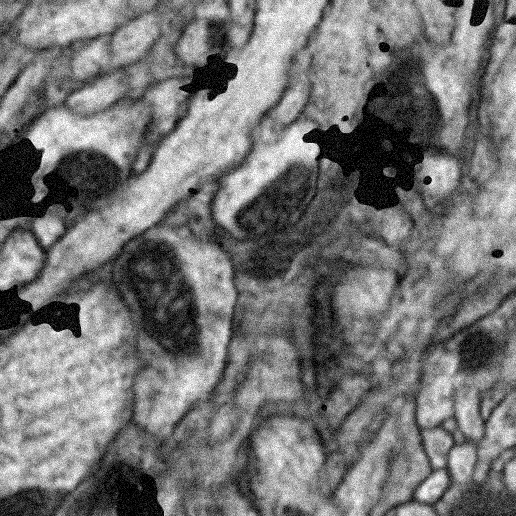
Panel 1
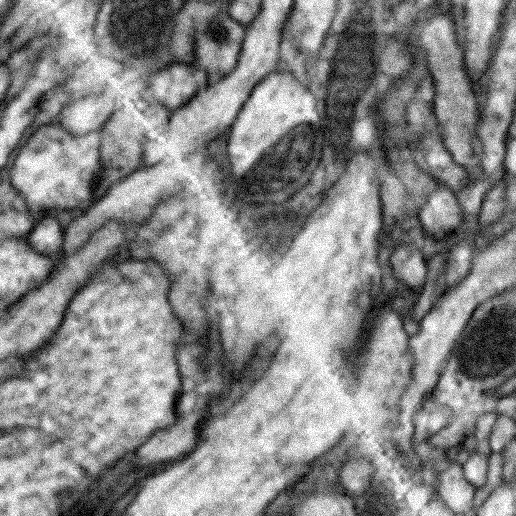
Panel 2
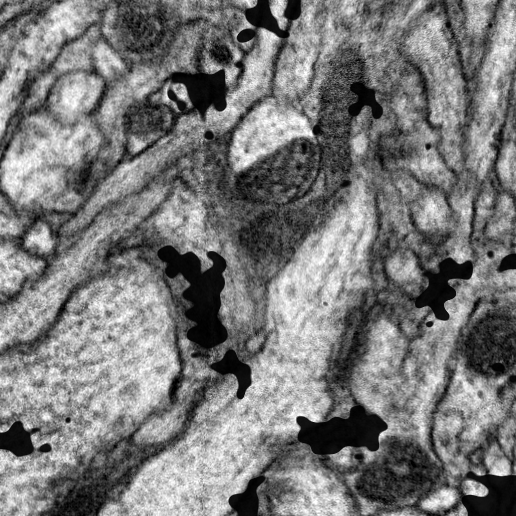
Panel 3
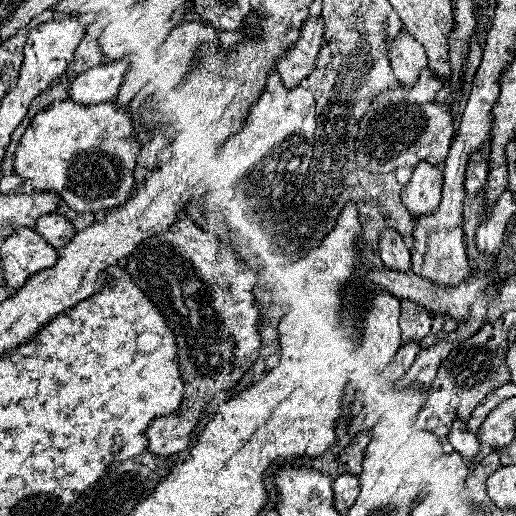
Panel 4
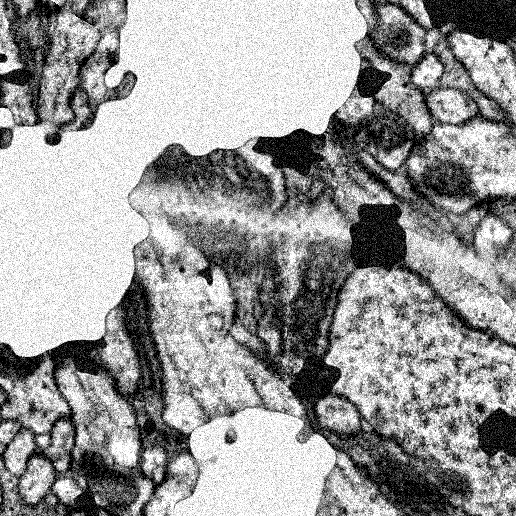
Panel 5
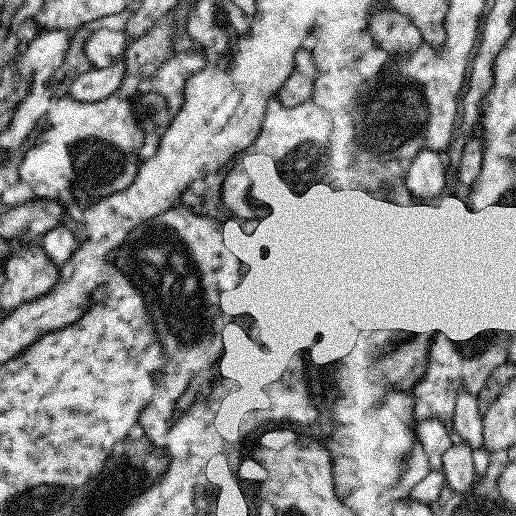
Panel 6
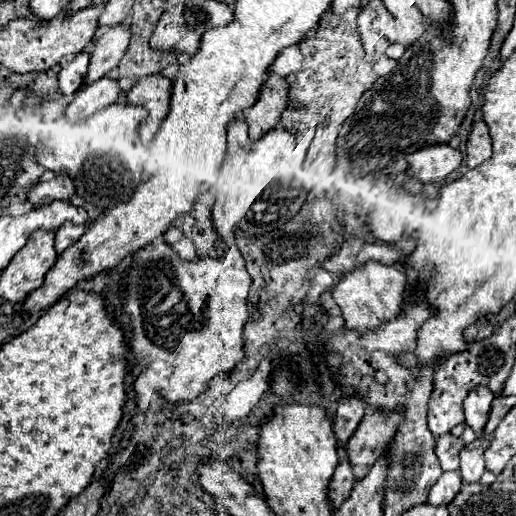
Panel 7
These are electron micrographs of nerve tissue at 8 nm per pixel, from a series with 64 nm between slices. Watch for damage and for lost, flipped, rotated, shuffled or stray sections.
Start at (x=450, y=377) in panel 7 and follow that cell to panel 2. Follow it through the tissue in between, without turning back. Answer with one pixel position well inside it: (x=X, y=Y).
(x=499, y=342)

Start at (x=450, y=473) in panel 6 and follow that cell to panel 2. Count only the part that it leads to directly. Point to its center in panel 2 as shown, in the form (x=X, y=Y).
(x=459, y=494)

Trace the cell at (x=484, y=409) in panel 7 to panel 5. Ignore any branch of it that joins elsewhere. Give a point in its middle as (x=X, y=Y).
(x=14, y=457)

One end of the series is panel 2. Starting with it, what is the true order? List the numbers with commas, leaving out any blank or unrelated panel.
2, 3, 5, 4, 6, 1, 7

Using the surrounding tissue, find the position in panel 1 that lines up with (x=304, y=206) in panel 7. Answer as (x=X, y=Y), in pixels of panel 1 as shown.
(x=305, y=216)

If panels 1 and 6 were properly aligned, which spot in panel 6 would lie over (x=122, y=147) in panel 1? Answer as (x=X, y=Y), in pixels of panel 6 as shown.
(x=129, y=129)

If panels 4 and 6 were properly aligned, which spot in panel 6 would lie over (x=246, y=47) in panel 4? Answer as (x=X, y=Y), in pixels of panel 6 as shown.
(x=244, y=74)

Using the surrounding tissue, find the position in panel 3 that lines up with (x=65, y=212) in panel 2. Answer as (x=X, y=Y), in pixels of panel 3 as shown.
(x=55, y=217)

